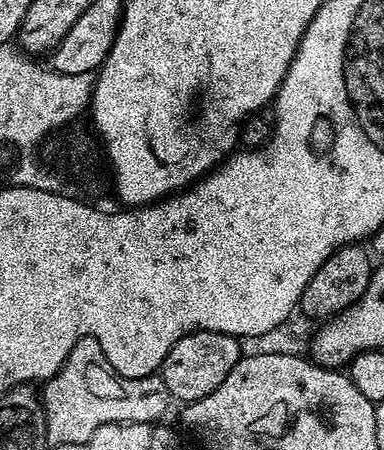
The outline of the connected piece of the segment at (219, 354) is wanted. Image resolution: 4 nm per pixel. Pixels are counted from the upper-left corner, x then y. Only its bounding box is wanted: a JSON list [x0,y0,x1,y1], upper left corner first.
[160,332,244,405]

